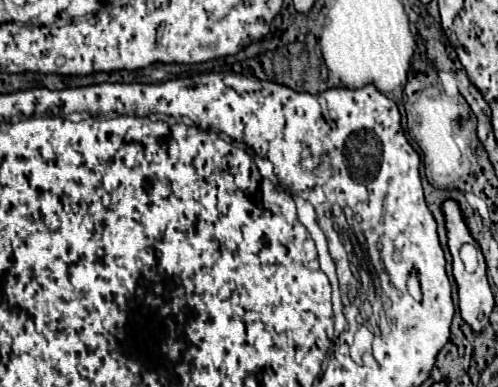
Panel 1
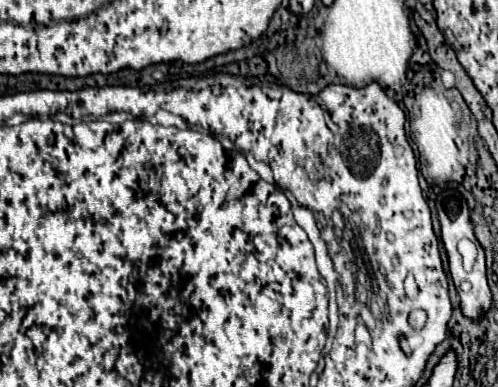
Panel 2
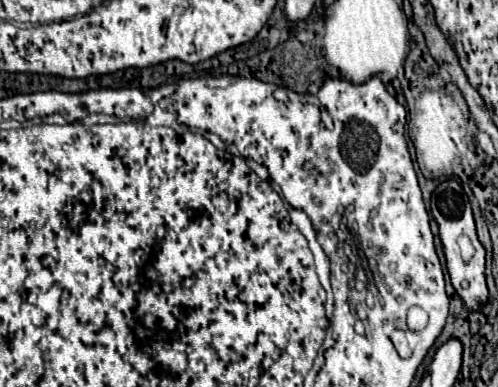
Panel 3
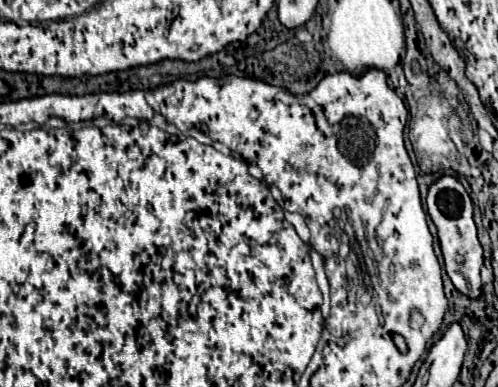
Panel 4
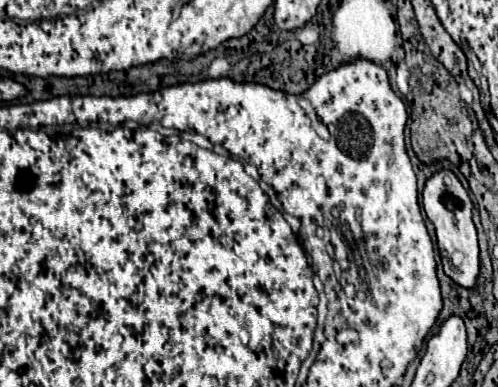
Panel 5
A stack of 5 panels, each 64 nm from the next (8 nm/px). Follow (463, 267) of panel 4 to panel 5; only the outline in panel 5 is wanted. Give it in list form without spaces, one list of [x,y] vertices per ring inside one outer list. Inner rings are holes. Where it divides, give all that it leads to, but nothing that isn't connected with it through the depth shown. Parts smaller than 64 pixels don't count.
[[[438,170],[434,172],[424,186],[422,192],[422,204],[426,210],[426,216],[436,228],[438,236],[438,250],[442,258],[444,272],[460,286],[472,288],[478,278],[480,258],[478,258],[478,240],[476,240],[476,228],[472,224],[472,200],[460,180],[450,170]]]

